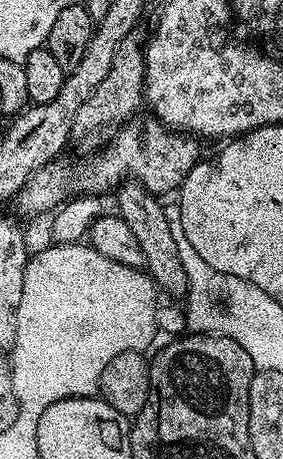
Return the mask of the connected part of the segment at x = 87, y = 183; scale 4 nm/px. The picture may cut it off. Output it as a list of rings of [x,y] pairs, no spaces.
[[[154,118],[148,120],[144,132],[135,122],[124,124],[104,143],[108,144],[92,160],[71,161],[60,158],[52,164],[46,164],[44,168],[38,168],[19,191],[18,215],[43,216],[47,212],[47,216],[72,197],[80,194],[104,194],[103,192],[107,191],[110,193],[128,178],[136,180],[138,184],[143,184],[156,194],[174,193],[189,174],[189,170],[193,170],[193,166],[199,163],[200,141],[190,134],[180,134],[162,125]]]

